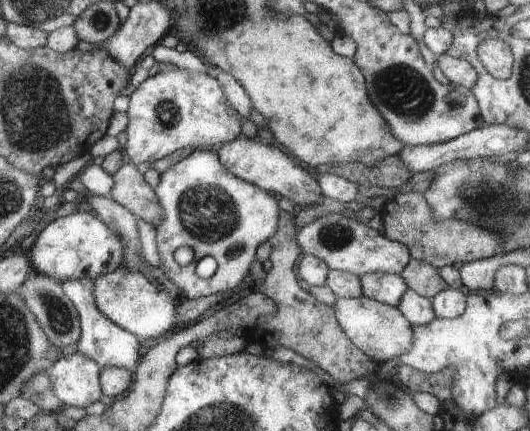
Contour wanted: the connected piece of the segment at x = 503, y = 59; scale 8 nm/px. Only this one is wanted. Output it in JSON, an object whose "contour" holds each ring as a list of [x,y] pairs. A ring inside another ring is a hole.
{"contour":[[[490,37],[477,46],[477,57],[496,79],[506,79],[512,73],[514,54],[507,42]]]}

